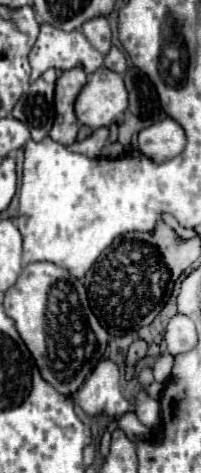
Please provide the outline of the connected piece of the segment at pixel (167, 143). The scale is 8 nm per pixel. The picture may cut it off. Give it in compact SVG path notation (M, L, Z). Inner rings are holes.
M163 119L139 131L139 151L155 163L177 157L185 147L185 131L173 119Z

